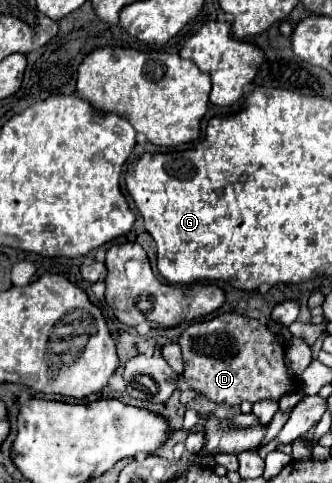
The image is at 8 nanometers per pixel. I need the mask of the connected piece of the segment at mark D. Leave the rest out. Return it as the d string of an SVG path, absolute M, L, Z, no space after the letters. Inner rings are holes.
M222 313L210 321L196 321L182 333L178 345L182 347L184 365L186 365L182 379L190 389L204 393L214 403L240 405L242 401L250 401L250 403L258 403L266 399L278 401L280 397L296 391L296 379L288 373L288 367L284 363L286 345L278 343L276 335L256 319L248 319L236 313Z

